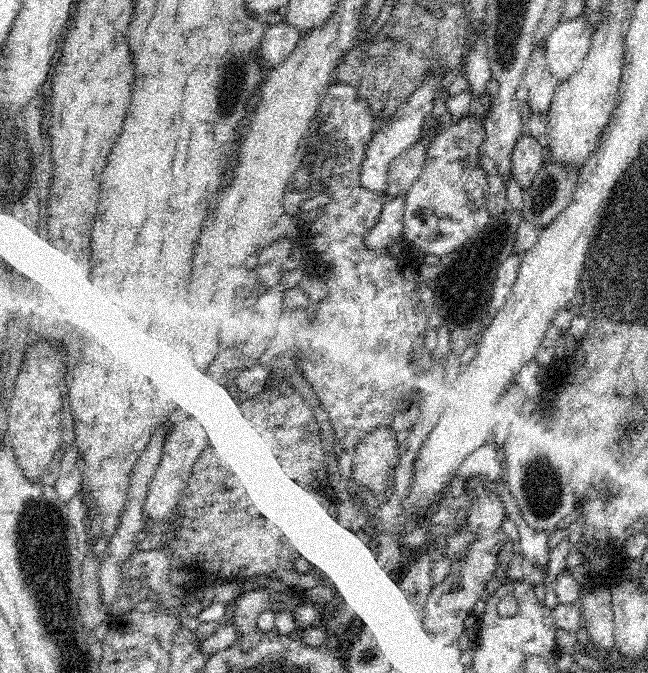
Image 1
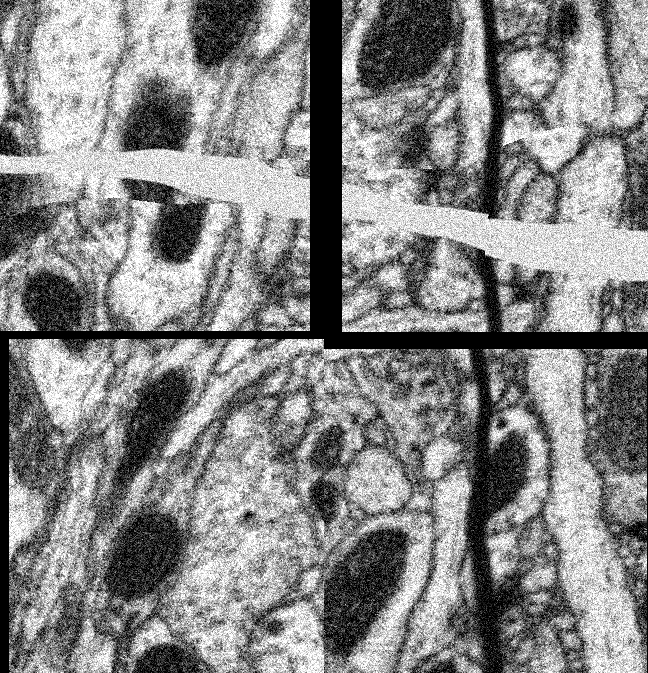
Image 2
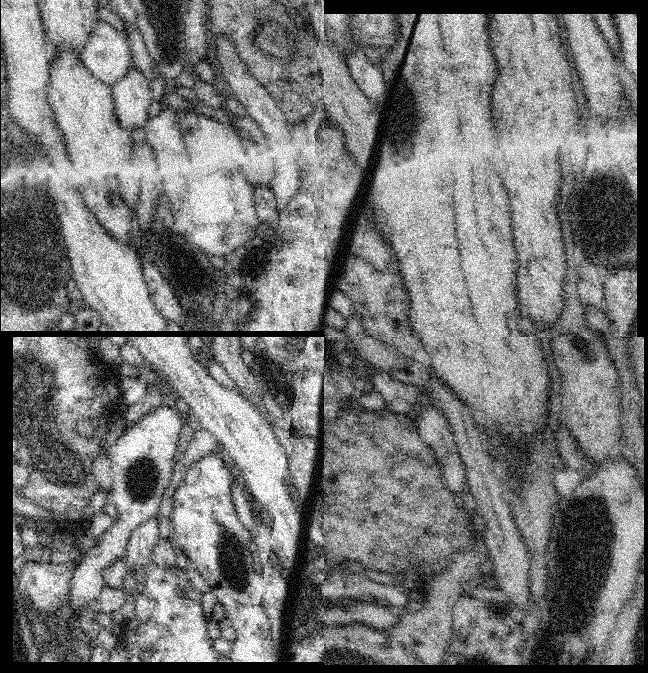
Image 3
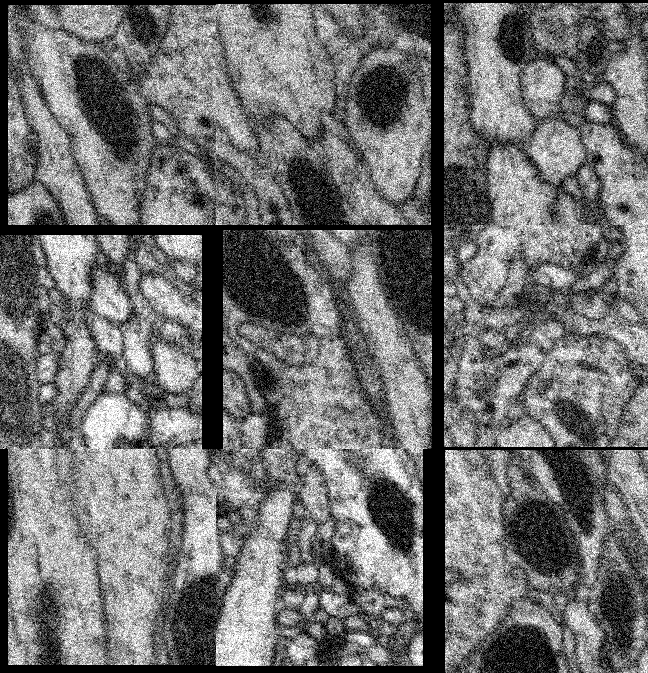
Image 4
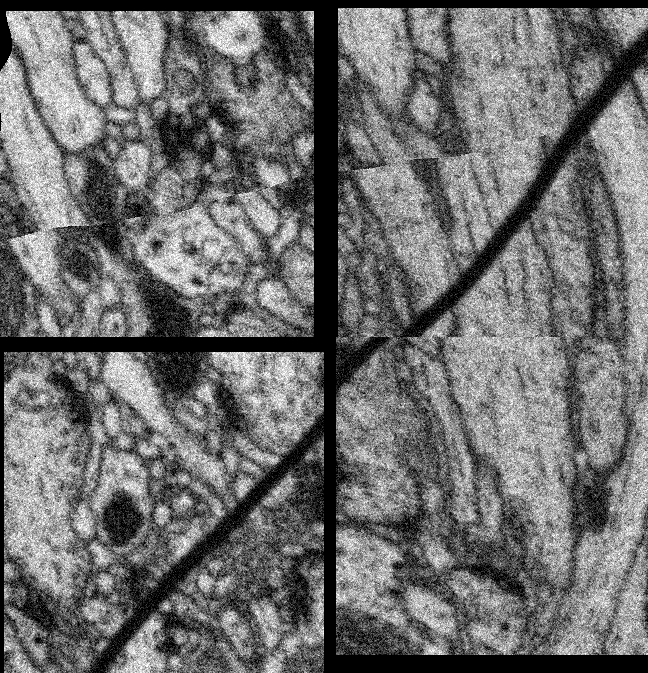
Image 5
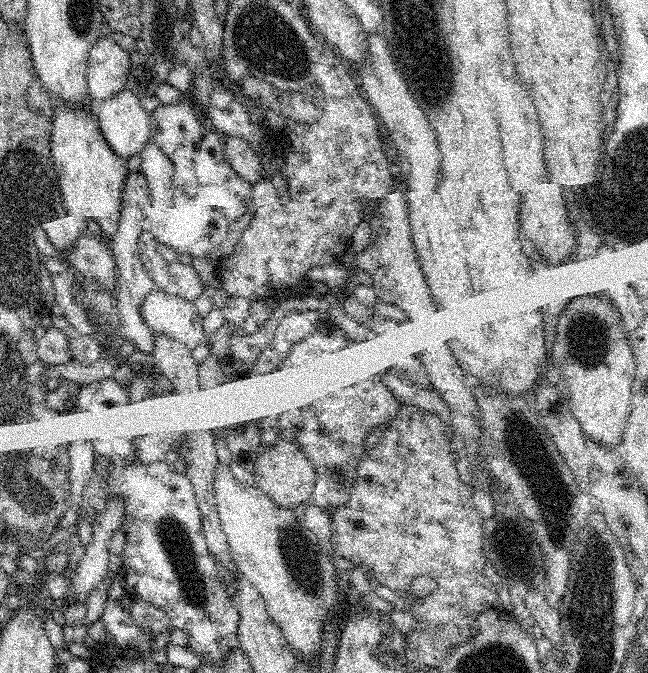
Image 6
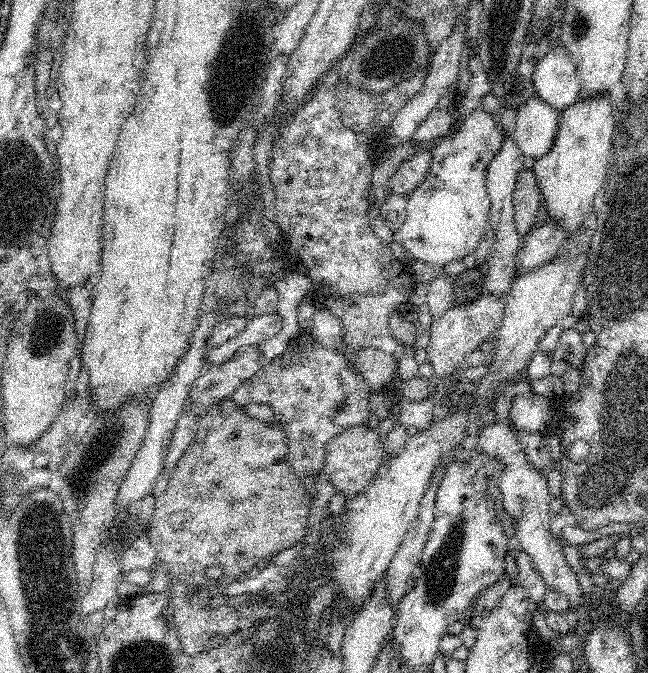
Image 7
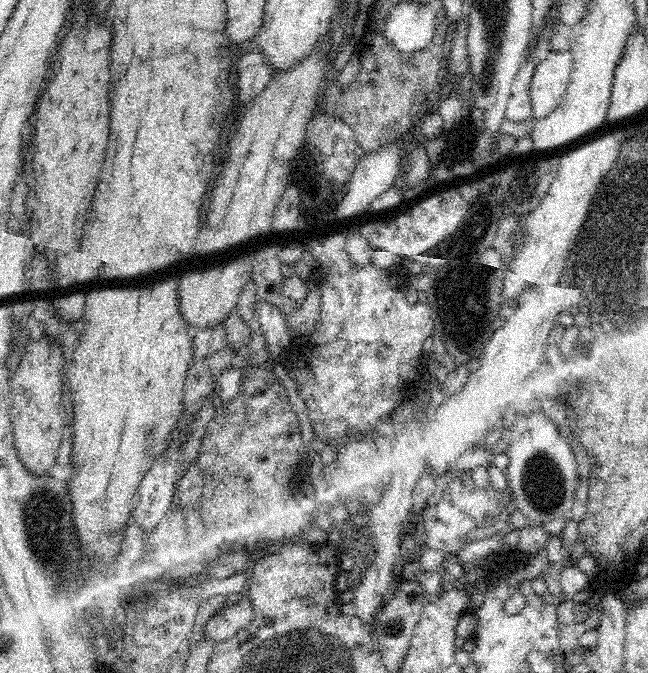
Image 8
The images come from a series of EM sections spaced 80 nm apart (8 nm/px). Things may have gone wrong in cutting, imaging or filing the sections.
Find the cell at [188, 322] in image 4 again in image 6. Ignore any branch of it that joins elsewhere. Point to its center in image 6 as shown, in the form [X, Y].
[156, 269]

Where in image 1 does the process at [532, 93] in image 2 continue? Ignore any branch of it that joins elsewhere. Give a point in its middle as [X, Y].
[567, 45]

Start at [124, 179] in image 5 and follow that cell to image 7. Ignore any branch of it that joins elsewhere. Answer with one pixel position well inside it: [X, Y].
[527, 196]

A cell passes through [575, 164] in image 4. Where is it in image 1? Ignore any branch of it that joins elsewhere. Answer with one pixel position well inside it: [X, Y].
[541, 83]

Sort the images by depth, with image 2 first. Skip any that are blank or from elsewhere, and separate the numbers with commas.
2, 4, 6, 7, 3, 1, 8, 5

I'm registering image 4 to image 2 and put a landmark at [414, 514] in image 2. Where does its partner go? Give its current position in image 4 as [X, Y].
[60, 39]

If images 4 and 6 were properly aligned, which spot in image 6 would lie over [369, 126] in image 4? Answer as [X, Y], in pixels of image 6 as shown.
[574, 360]

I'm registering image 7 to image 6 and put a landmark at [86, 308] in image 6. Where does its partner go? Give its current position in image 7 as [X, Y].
[544, 315]

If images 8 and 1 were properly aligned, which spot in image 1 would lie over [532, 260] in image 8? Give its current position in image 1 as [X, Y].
[553, 261]

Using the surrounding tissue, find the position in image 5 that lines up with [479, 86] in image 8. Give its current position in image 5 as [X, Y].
[164, 81]

